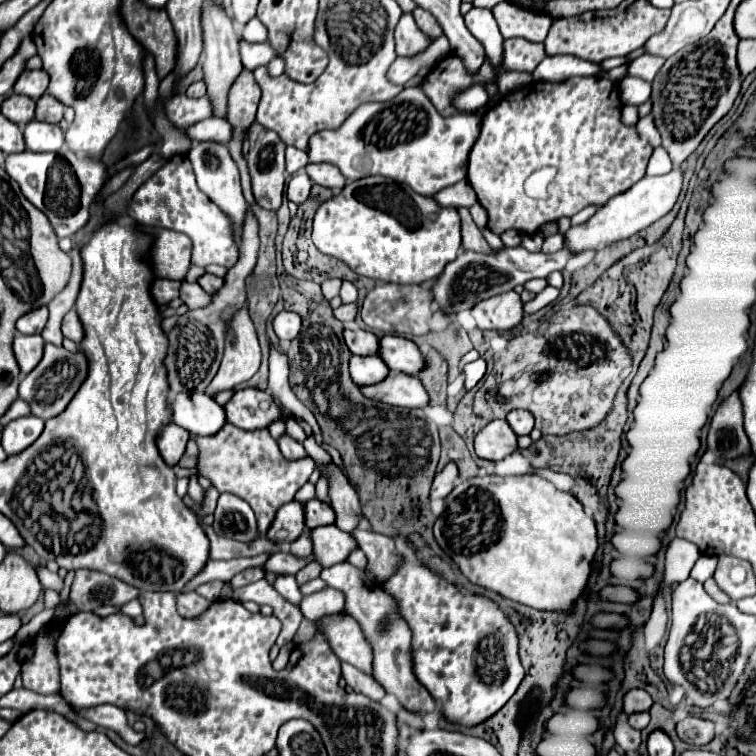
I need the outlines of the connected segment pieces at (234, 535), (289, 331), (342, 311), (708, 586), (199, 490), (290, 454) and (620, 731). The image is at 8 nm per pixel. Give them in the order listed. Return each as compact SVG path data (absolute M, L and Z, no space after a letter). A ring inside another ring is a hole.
M233 494L219 496L213 528L219 536L239 542L253 542L259 538L257 520L251 506Z
M283 310L275 316L273 328L275 328L275 334L279 338L279 346L284 352L287 352L293 338L301 332L301 316L297 316L295 312Z
M341 304L337 310L333 310L333 314L341 322L353 322L357 314L357 304Z
M709 578L707 582L705 582L705 592L713 598L713 600L717 600L717 602L721 602L721 604L725 604L725 602L729 602L729 598L717 588L717 584L715 584L715 580L713 578Z
M190 477L187 494L194 500L196 506L199 506L199 504L201 504L204 492L205 490L198 483L197 477Z
M283 434L283 436L277 440L277 444L279 444L283 456L289 458L289 460L297 460L297 458L301 458L301 456L307 456L303 444L297 442L297 440L293 440L289 434Z
M621 714L621 716L619 716L613 734L615 734L617 744L619 744L625 752L637 752L637 750L639 750L639 746L641 746L641 732L631 730L631 728L627 726L627 714Z

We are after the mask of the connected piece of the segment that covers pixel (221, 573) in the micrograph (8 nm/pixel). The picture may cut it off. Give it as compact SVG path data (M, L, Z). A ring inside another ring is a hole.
M261 554L261 556L253 556L253 558L233 558L233 560L209 560L209 562L205 564L203 572L199 572L197 578L193 578L193 580L187 584L187 588L185 588L183 592L195 590L199 584L209 582L209 580L231 580L235 574L239 574L239 572L245 570L245 568L251 568L251 566L265 566L265 562L267 562L269 558L271 558L271 554Z

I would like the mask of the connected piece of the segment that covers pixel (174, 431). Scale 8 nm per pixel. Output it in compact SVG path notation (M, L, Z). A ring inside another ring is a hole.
M165 424L161 428L161 432L157 434L157 448L161 458L169 464L175 466L177 460L183 456L185 452L185 444L189 440L189 432L185 432L185 428L177 428L177 424Z

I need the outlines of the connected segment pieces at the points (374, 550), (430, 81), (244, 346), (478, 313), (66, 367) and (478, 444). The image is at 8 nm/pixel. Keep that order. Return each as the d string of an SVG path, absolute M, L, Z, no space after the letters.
M355 530L353 536L367 556L367 578L375 584L385 582L401 564L401 554L397 552L393 538L365 530Z
M449 54L431 68L421 88L441 116L451 116L457 114L457 110L451 106L451 96L455 92L473 86L475 82L489 82L489 80L493 82L493 70L489 68L487 62L485 68L481 68L481 76L469 76L461 64L461 58Z
M247 304L239 308L227 324L229 332L225 334L225 354L221 360L221 368L213 382L209 384L209 396L219 390L231 390L243 382L247 382L257 370L261 362L261 348L257 342L255 326L249 318Z
M511 290L481 300L471 314L481 330L511 330L523 318L523 302L519 294Z
M47 342L43 360L37 364L37 368L33 368L21 380L19 398L29 404L33 416L37 416L41 420L49 420L67 408L67 404L73 400L73 396L77 394L77 390L85 382L87 370L89 370L89 362L87 362L87 356L81 348L77 348L77 352L69 352L63 346L55 346L55 344Z
M493 420L475 436L475 454L485 460L499 462L517 448L517 436L507 420Z

